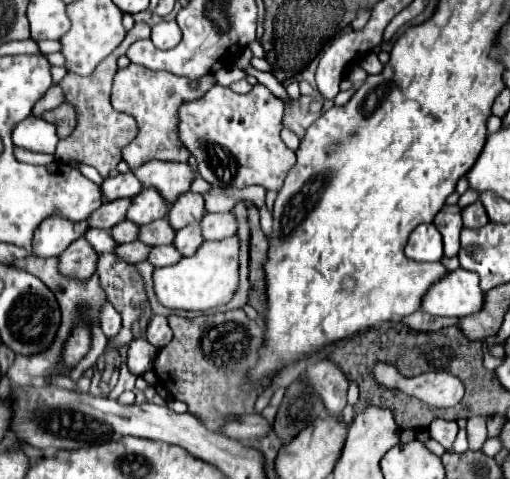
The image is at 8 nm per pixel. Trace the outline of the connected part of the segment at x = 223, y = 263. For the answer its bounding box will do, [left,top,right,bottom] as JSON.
[155,237,239,311]

